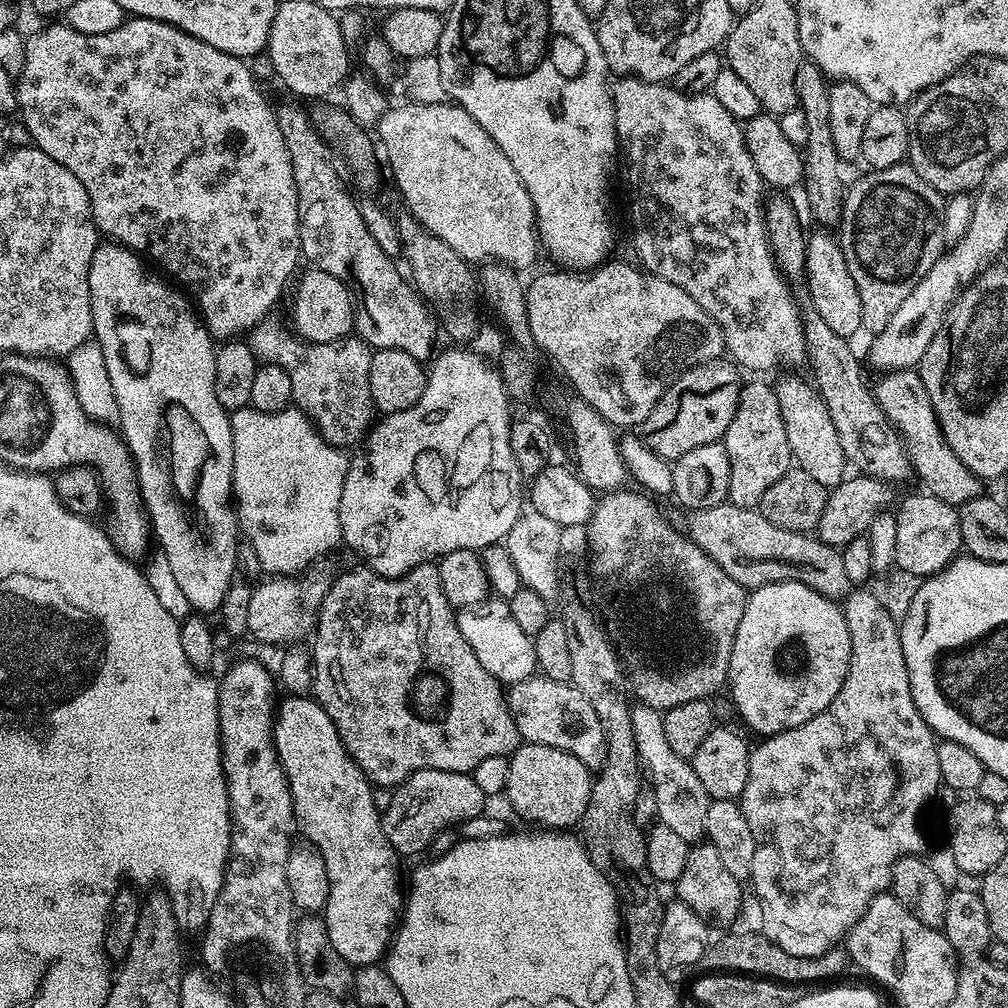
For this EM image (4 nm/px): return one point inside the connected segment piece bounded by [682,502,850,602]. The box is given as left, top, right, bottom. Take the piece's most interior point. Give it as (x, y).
(746, 545)

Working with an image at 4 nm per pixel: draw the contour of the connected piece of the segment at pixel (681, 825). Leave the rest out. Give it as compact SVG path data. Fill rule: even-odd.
M637 703L635 707L631 709L632 711L632 726L634 728L634 742L636 743L636 755L638 757L638 763L646 773L646 780L648 780L652 785L650 785L650 791L653 794L654 802L656 803L655 811L660 814L658 816L659 823L665 824L666 826L670 826L670 830L676 831L681 838L686 838L686 842L689 846L695 846L701 841L705 839L704 831L706 830L706 810L710 810L710 806L712 805L713 799L712 797L706 794L706 789L702 787L702 782L698 779L698 774L694 774L694 770L692 769L691 763L689 761L684 760L678 754L674 754L674 750L670 750L670 742L666 742L666 730L664 729L664 717L661 715L657 709L651 708L650 706L646 706L642 703Z

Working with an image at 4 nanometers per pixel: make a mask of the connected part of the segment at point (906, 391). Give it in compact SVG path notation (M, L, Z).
M902 368L898 372L884 372L881 377L874 384L876 401L882 414L886 414L886 418L904 441L904 450L908 454L908 461L912 463L915 479L920 479L931 495L953 506L965 504L970 498L981 495L984 490L983 481L962 465L961 459L950 450L941 436L936 411L926 394L926 386L919 371Z

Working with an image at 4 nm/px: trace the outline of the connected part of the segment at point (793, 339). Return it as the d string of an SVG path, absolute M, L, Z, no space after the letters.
M620 78L611 85L611 90L616 138L623 163L627 165L629 162L634 162L634 166L642 170L642 176L646 180L646 192L642 192L642 196L644 196L644 204L648 204L644 206L648 208L648 220L646 220L646 210L644 210L644 220L638 220L638 232L630 232L630 242L636 249L637 258L635 259L639 261L644 271L653 272L658 278L666 278L666 282L674 282L674 286L682 286L682 290L686 290L686 294L690 294L690 298L694 298L694 302L698 302L698 306L702 306L702 310L706 310L706 314L710 314L710 318L718 322L724 335L727 355L741 369L749 368L752 374L764 374L760 372L768 372L771 368L796 370L800 363L802 365L805 363L808 354L808 347L804 341L802 311L800 312L791 290L788 289L789 281L782 275L782 269L777 264L772 251L772 243L768 241L768 227L764 224L766 185L758 174L758 166L754 166L754 158L744 141L741 121L733 118L730 110L726 110L726 106L722 106L722 102L718 102L718 98L714 98L708 92L681 92L679 88L668 82Z

